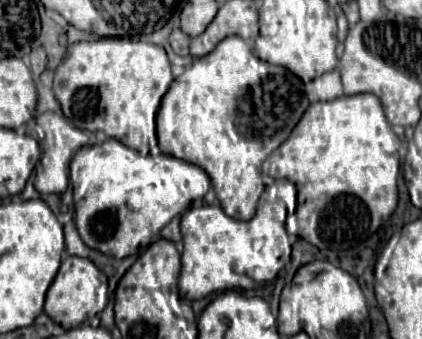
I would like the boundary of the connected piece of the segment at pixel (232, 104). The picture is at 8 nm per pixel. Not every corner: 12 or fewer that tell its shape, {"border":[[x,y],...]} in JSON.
{"border":[[232,35],[174,79],[162,153],[248,221],[304,85]]}

